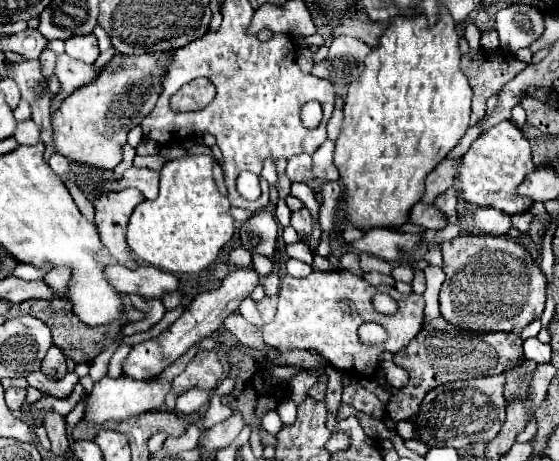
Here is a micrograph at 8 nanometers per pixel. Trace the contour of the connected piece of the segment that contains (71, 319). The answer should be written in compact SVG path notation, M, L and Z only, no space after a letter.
M122 295L124 299L124 309L126 309L126 315L120 317L120 321L112 321L112 325L104 327L100 325L98 331L92 329L92 327L86 327L72 311L72 303L68 299L52 299L52 301L44 301L44 299L32 299L32 301L24 301L20 305L16 305L16 311L20 311L20 315L34 315L38 319L42 319L50 331L52 331L52 337L54 337L54 345L64 353L66 359L72 359L74 363L92 363L96 355L100 355L106 347L106 337L108 337L108 345L114 341L114 337L120 333L120 329L126 325L126 323L132 323L132 321L142 321L146 315L142 311L138 311L128 295Z

